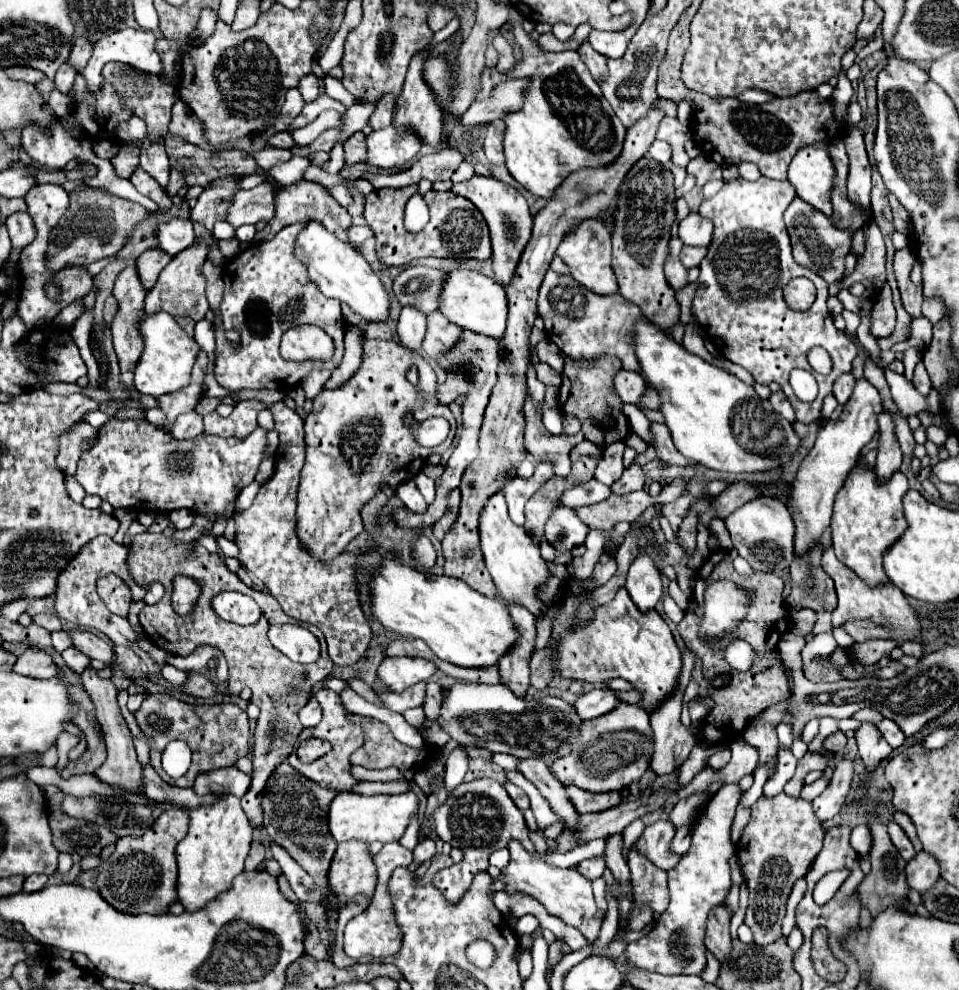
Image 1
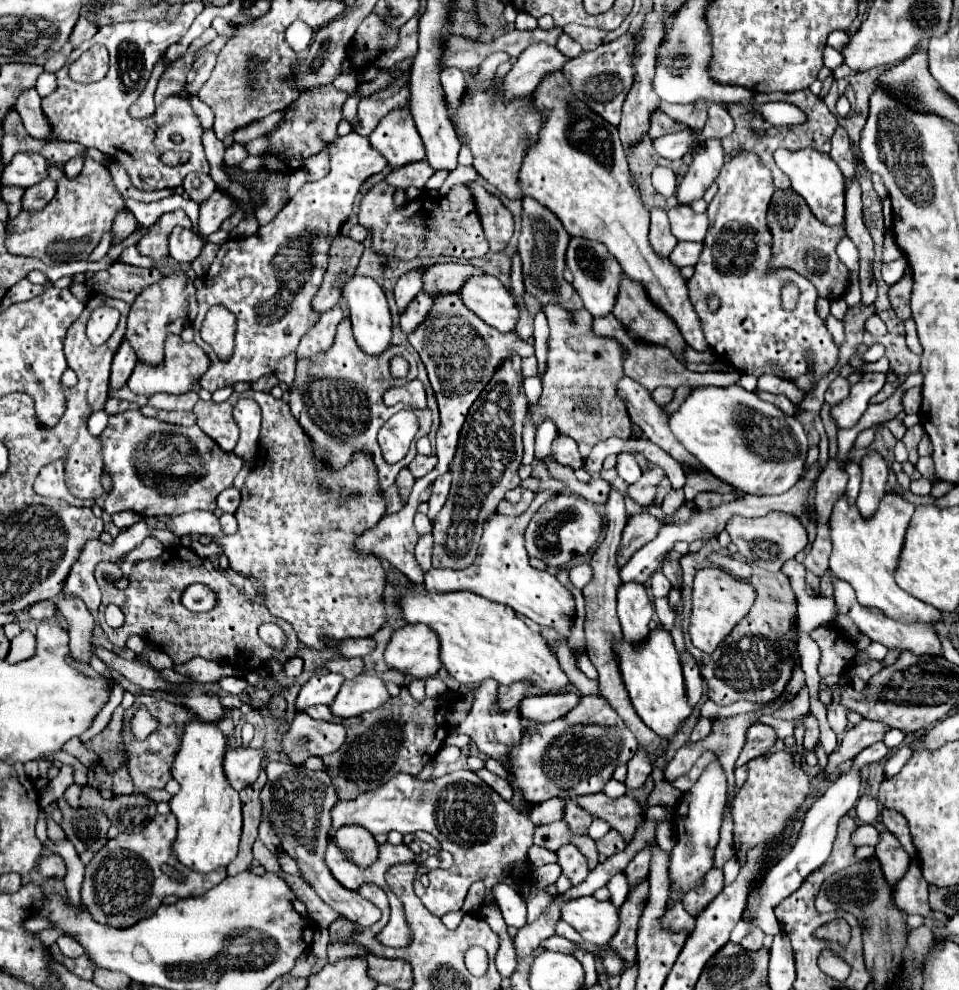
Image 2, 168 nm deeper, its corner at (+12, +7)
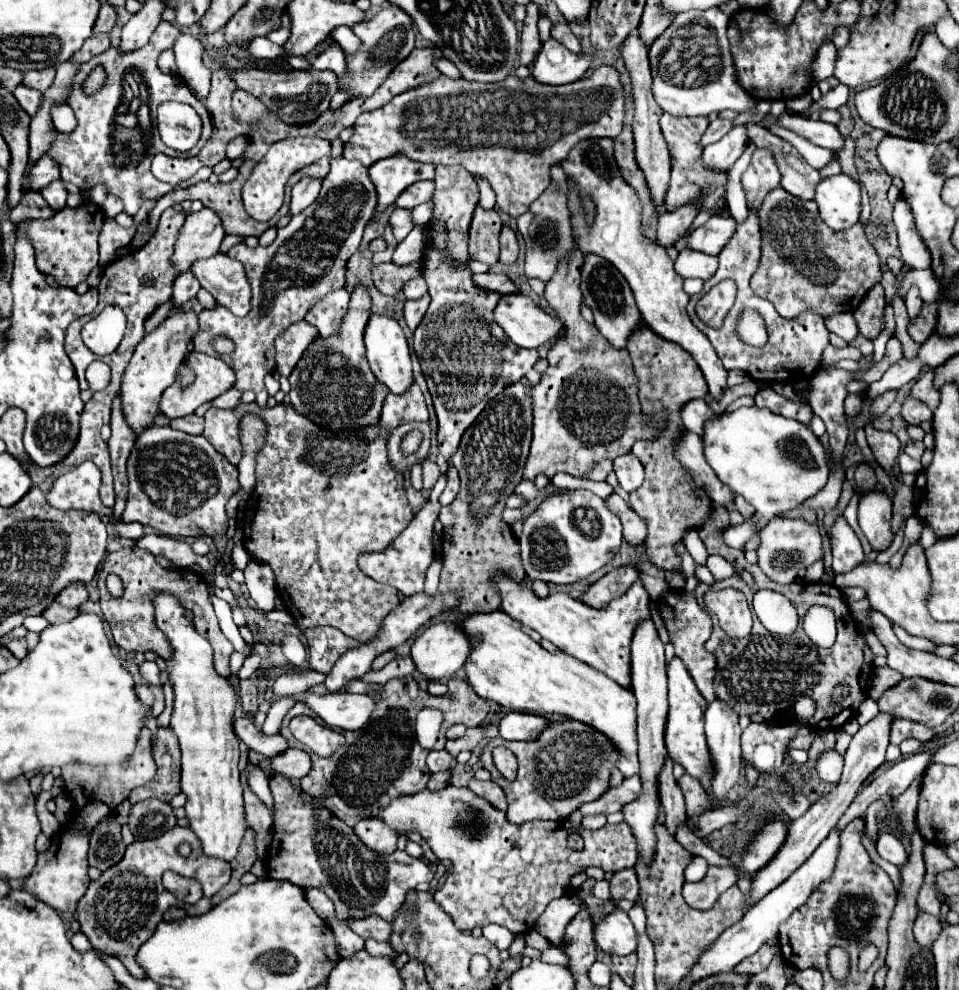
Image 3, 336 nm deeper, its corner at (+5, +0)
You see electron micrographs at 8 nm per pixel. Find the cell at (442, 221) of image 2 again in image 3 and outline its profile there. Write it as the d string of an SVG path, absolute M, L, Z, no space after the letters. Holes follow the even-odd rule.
M477 204L469 226L469 254L473 260L493 266L499 260L499 232L501 218L491 208L485 210Z

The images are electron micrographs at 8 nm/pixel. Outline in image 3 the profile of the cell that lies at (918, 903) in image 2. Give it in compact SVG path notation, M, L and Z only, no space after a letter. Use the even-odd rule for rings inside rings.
M919 912L917 918L915 918L913 934L915 934L915 940L917 940L921 946L931 946L933 940L937 940L941 928L943 928L943 924L939 922L937 916L931 916L931 914L927 914L927 912Z

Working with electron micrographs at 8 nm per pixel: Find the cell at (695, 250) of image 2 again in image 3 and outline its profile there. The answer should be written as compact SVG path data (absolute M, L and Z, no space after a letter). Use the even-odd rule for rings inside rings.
M681 250L675 260L675 272L681 278L701 278L707 280L717 270L717 258L697 252L697 250Z

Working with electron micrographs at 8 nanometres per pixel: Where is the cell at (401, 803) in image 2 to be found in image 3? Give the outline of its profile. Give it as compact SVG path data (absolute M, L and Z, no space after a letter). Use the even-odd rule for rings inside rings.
M449 784L441 790L425 788L417 794L397 796L379 812L379 820L389 824L399 836L413 830L419 832L439 860L451 860L453 872L433 894L433 900L453 918L459 930L487 924L505 926L513 934L531 930L545 906L569 892L569 878L573 874L587 866L617 872L633 868L637 860L637 842L625 822L607 824L599 830L585 830L579 826L585 848L575 852L567 848L567 832L571 828L567 820L511 824L503 810L495 808L467 786L457 788Z

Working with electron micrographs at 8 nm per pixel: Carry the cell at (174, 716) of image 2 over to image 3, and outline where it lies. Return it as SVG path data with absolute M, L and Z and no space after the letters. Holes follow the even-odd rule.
M171 726L157 728L157 740L153 742L153 760L157 764L157 774L143 786L129 794L129 802L137 804L147 798L157 798L171 802L179 794L179 772L181 772L181 748Z

